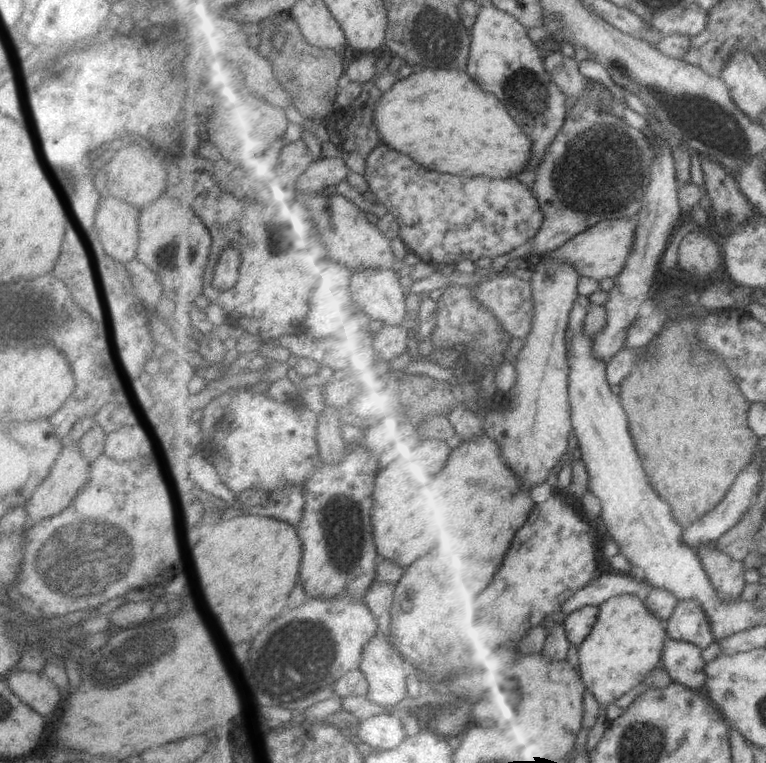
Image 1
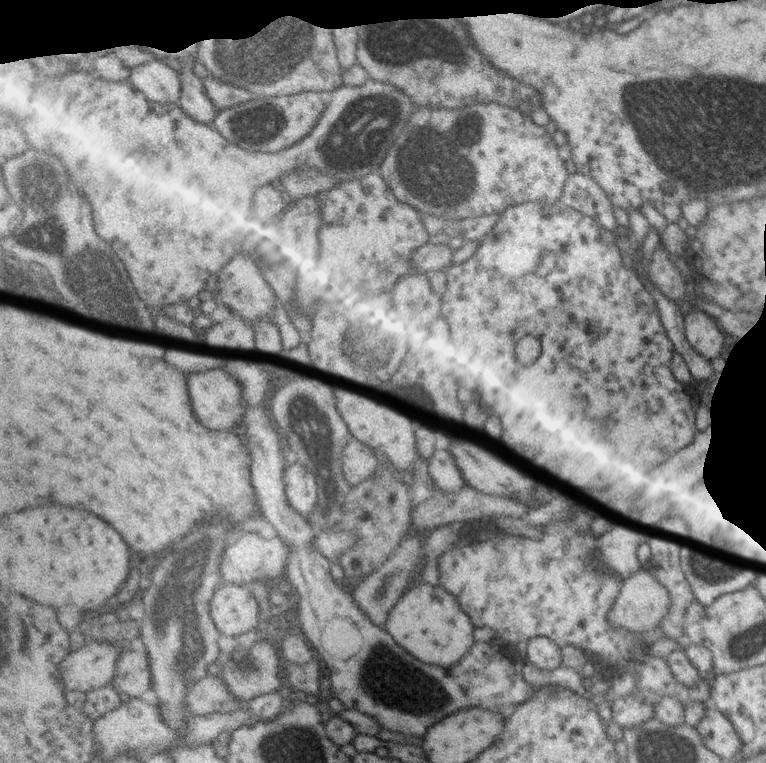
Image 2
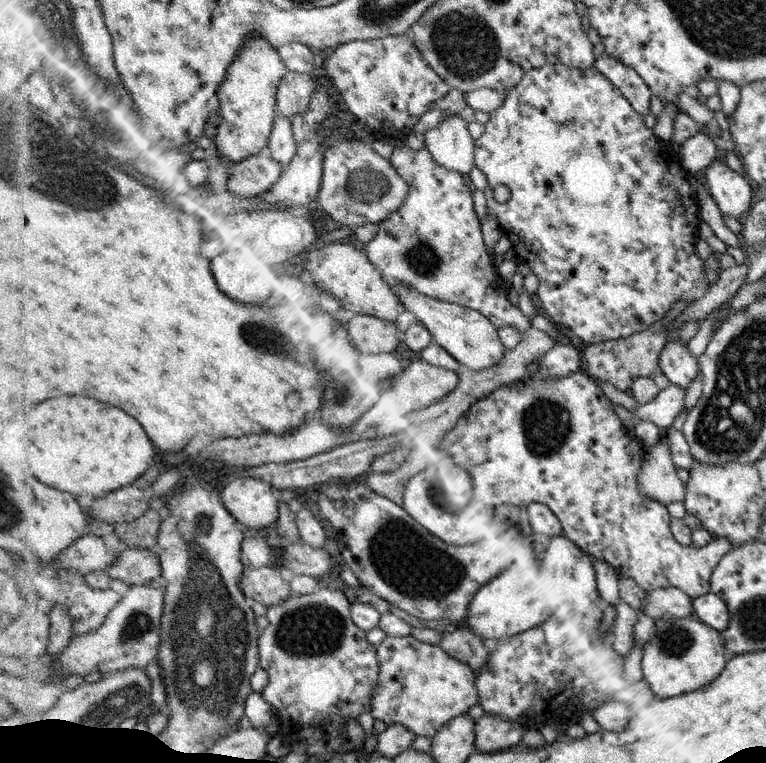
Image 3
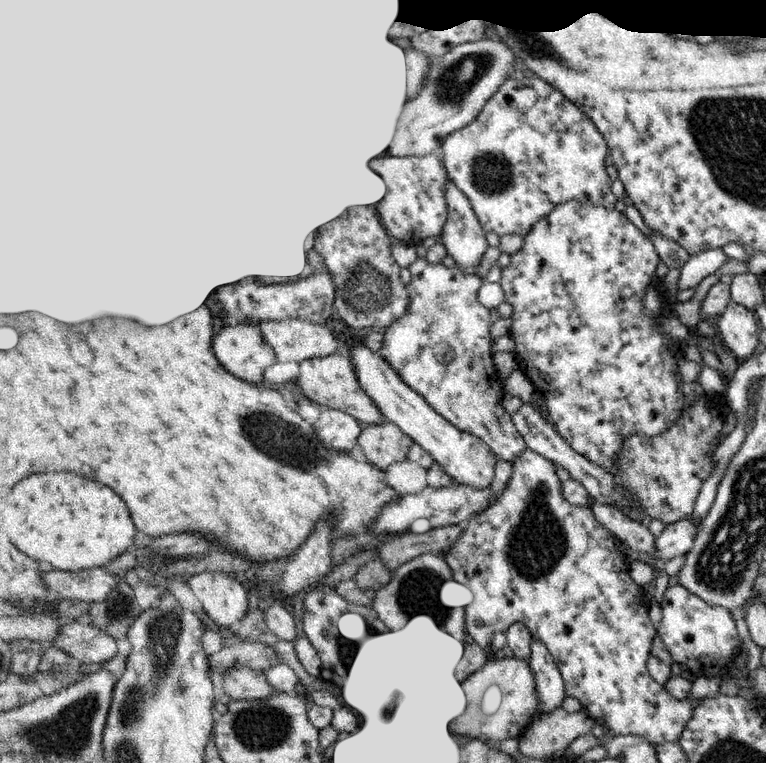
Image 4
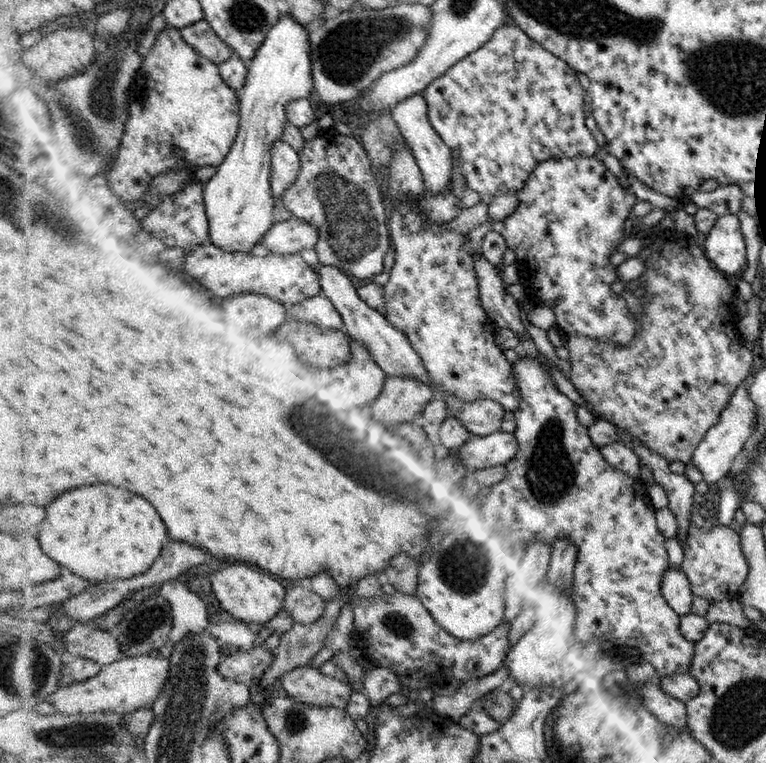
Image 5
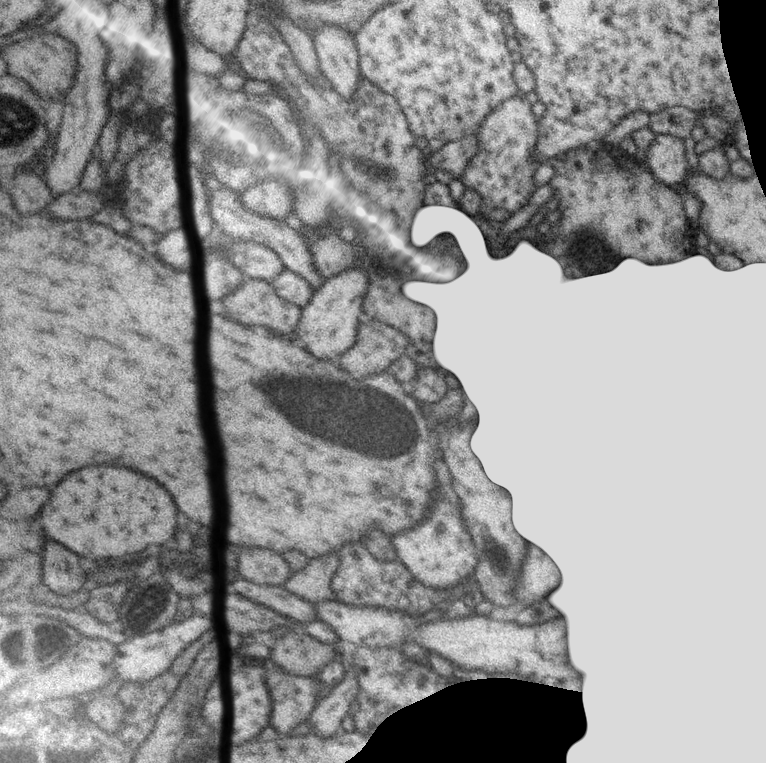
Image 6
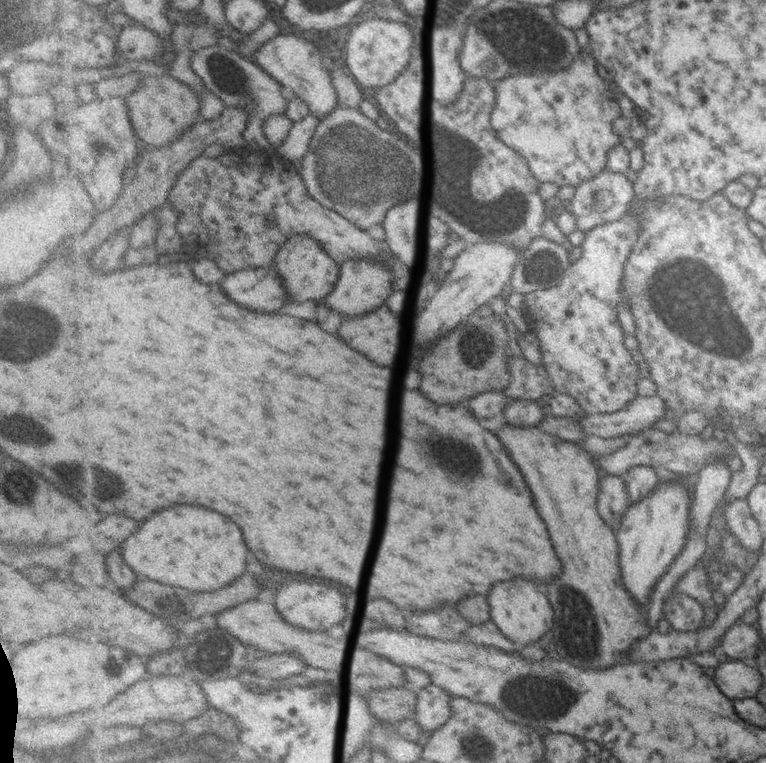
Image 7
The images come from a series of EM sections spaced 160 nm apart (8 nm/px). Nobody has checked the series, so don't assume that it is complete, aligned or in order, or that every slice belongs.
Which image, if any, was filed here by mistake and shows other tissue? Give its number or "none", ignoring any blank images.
1

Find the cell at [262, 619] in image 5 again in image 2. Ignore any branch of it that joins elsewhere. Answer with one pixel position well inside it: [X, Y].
[235, 609]

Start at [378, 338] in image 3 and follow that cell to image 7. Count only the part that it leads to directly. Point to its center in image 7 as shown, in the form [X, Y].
[472, 361]

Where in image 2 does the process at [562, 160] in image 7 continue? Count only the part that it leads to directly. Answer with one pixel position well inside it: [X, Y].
[474, 161]

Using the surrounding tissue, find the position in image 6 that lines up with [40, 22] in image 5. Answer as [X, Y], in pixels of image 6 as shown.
[4, 17]

